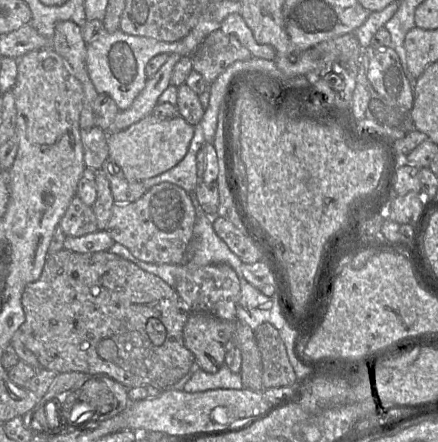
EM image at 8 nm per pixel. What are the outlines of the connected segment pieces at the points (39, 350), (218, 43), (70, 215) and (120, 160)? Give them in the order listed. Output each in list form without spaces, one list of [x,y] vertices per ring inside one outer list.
[[[63,248],[58,252],[49,254],[40,278],[25,287],[21,297],[21,304],[25,314],[25,322],[20,327],[23,333],[23,341],[27,349],[37,357],[41,369],[54,371],[58,374],[80,372],[89,375],[103,375],[122,384],[127,389],[151,385],[166,390],[195,367],[195,357],[185,347],[183,339],[183,329],[192,312],[181,300],[175,289],[163,279],[142,270],[136,264],[109,250],[94,253],[77,253]]]
[[[217,29],[203,40],[192,55],[193,70],[211,84],[228,66],[252,57],[251,52],[235,37]]]
[[[76,195],[60,221],[60,227],[68,237],[80,237],[98,230],[93,207],[87,206]]]
[[[150,114],[124,130],[116,133],[107,133],[109,157],[121,167],[128,178],[143,181],[160,175],[176,166],[187,154],[193,135],[194,126],[186,122],[181,116],[166,119],[157,118]]]

